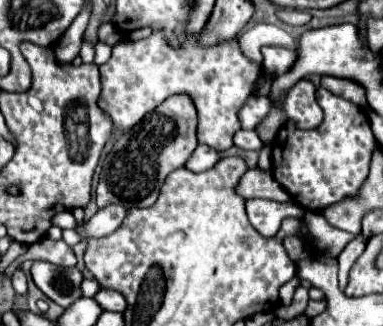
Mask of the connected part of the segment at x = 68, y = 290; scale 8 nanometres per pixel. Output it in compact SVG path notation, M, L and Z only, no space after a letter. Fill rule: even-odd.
M34 261L32 263L32 279L36 287L54 303L58 303L62 309L72 305L82 297L80 283L84 275L76 267L58 267L46 261Z

